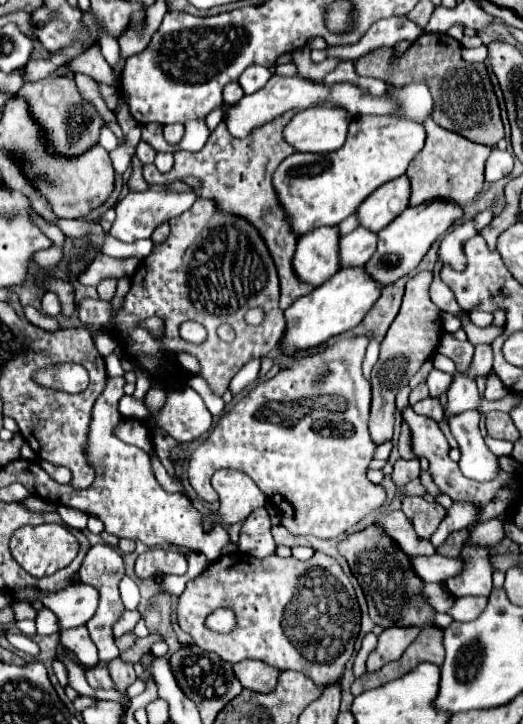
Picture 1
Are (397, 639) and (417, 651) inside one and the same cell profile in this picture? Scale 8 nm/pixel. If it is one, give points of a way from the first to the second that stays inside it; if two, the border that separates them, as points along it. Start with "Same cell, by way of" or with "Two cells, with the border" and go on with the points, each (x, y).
Two cells, with the border (367, 672), (379, 671), (387, 663), (398, 661), (407, 650), (407, 647), (417, 638), (422, 628)

